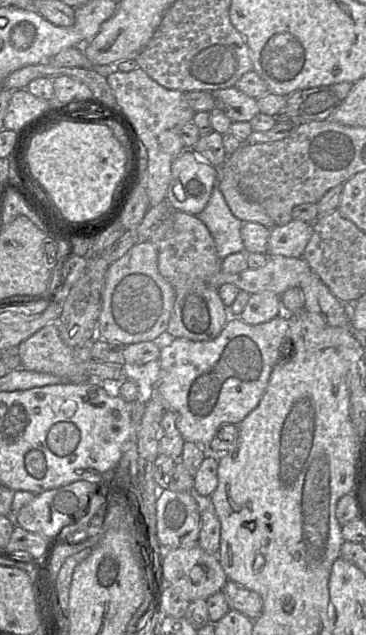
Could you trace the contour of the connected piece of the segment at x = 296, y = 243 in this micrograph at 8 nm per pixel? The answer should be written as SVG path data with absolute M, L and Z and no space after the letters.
M293 219L284 226L274 226L270 229L268 256L302 257L312 229L312 223Z

